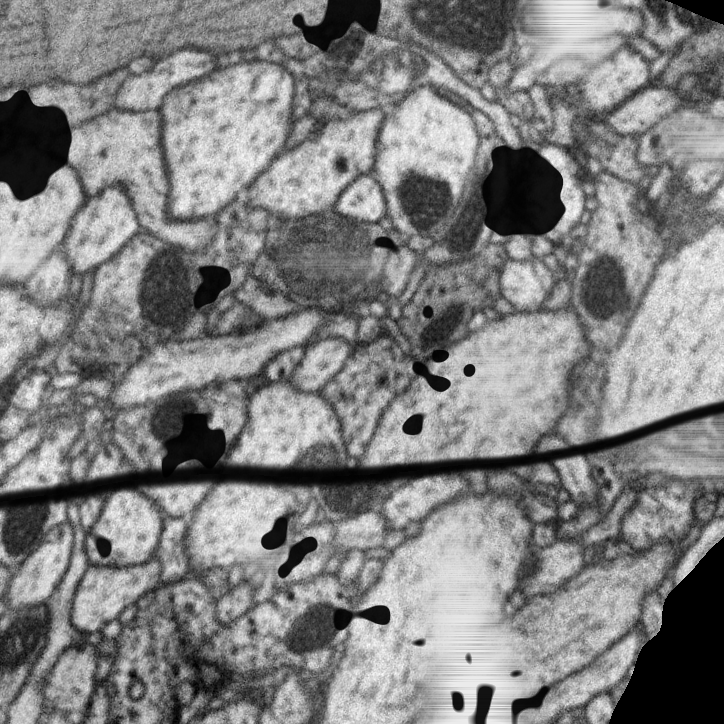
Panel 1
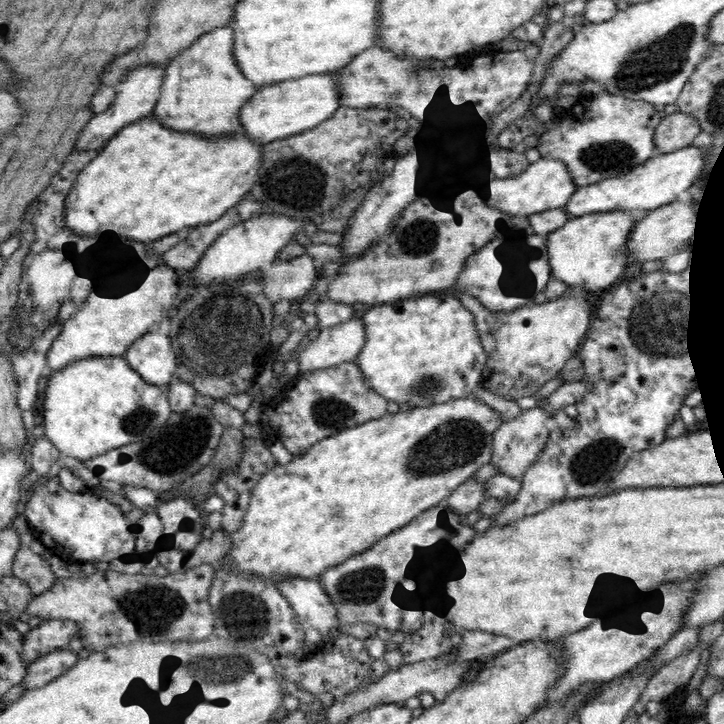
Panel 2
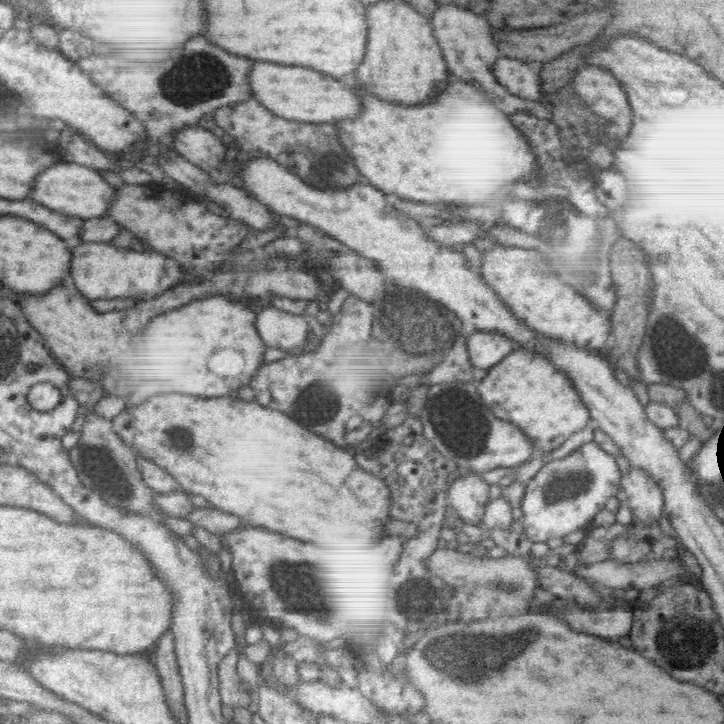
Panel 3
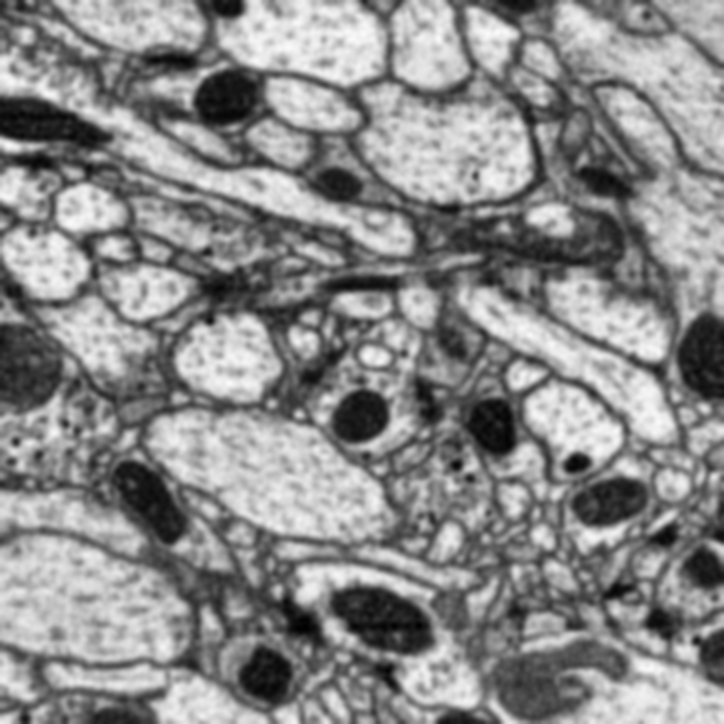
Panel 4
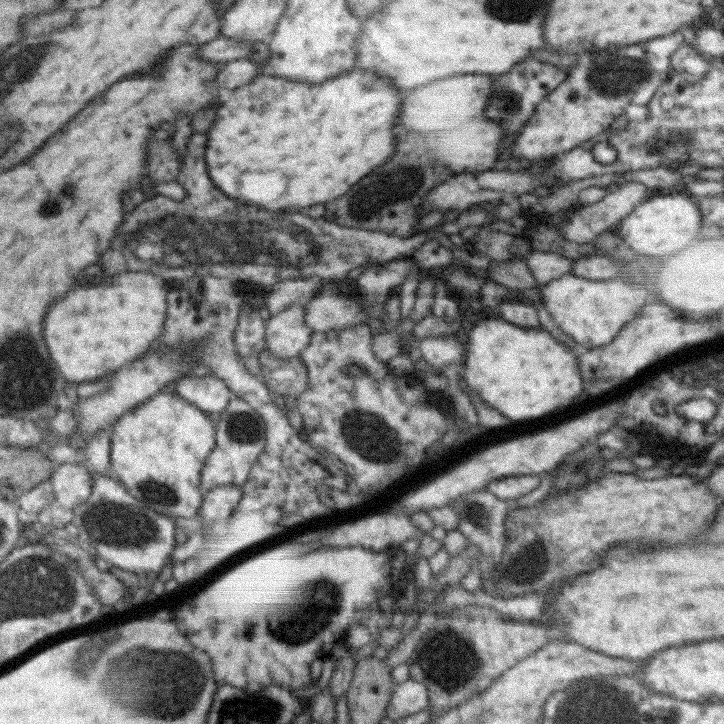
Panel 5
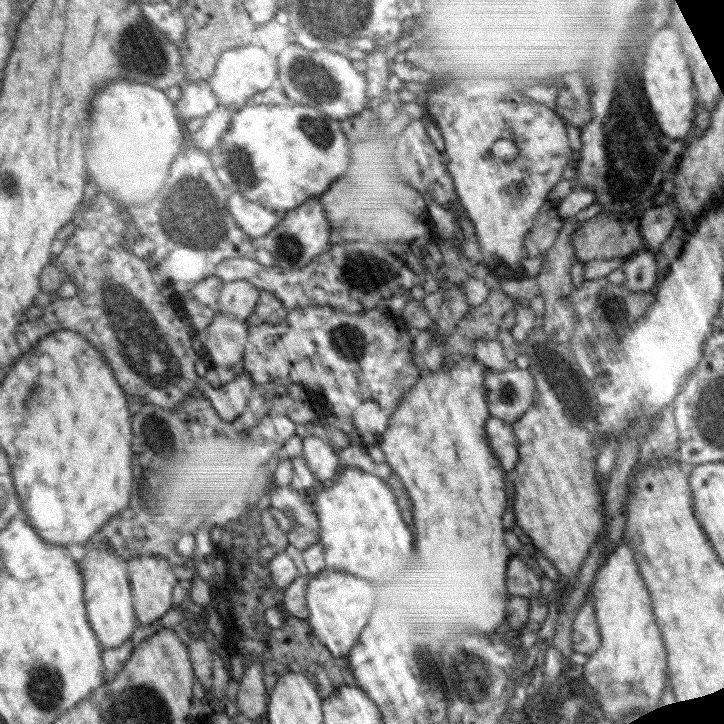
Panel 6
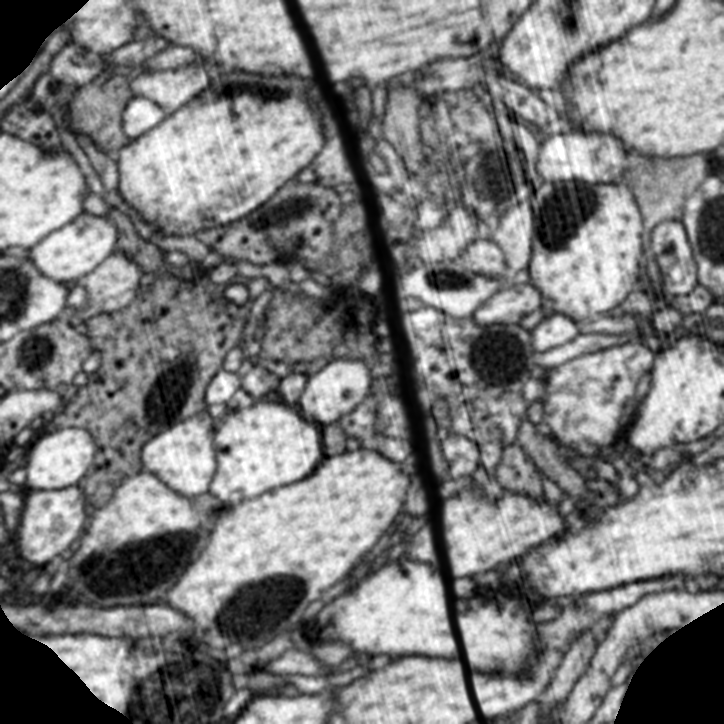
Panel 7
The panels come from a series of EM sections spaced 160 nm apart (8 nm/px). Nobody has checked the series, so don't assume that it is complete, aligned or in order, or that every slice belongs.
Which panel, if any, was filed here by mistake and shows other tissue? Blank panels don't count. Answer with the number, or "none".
none

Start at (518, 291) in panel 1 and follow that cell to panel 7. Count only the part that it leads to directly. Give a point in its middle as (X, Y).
(510, 306)

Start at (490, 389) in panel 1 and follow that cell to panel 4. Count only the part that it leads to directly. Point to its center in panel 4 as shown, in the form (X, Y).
(288, 478)

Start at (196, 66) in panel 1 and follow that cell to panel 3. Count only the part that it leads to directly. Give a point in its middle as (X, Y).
(469, 50)

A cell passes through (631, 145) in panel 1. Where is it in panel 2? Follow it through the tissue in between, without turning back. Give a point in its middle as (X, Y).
(30, 569)

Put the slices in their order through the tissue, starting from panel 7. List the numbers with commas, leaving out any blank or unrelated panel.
7, 6, 5, 4, 3, 2, 1

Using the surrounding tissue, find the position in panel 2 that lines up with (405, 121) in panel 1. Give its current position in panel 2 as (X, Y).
(66, 363)

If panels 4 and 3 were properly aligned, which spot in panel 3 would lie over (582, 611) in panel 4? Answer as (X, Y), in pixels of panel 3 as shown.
(538, 598)

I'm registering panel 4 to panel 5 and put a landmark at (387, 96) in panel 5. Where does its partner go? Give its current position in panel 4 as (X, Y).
(339, 90)

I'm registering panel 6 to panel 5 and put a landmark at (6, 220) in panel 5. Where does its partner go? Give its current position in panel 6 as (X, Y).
(6, 115)

